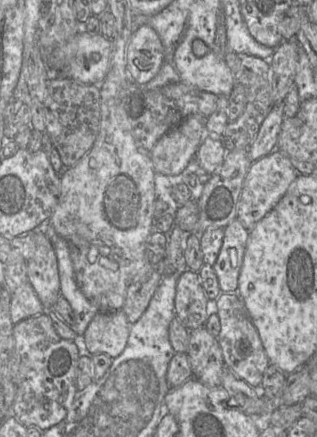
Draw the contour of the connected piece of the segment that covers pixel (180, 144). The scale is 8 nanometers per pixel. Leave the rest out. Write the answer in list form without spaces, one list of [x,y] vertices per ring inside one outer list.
[[[200,115],[189,116],[158,140],[150,152],[155,172],[177,176],[186,169],[206,137],[205,121]]]

